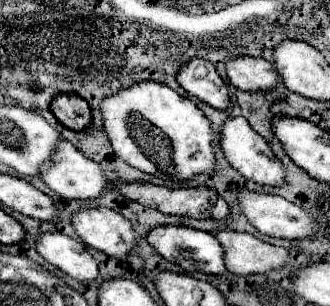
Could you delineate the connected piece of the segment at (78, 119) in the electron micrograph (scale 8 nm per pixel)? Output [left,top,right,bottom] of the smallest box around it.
[51,94,91,130]

